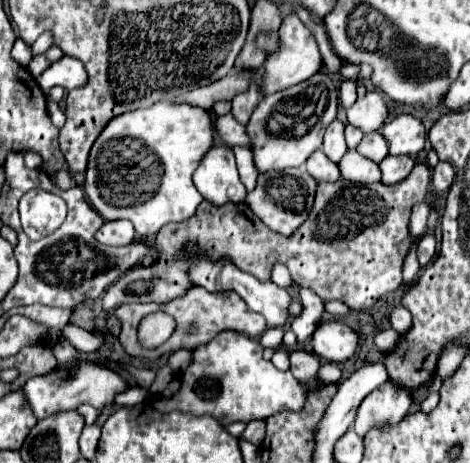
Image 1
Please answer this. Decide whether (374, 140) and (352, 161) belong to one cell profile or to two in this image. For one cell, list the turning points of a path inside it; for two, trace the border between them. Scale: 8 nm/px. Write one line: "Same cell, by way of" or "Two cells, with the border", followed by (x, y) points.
Two cells, with the border (356, 150), (357, 152), (359, 152), (359, 154), (365, 156), (365, 158), (369, 158), (369, 160), (373, 160), (373, 162), (379, 164)

